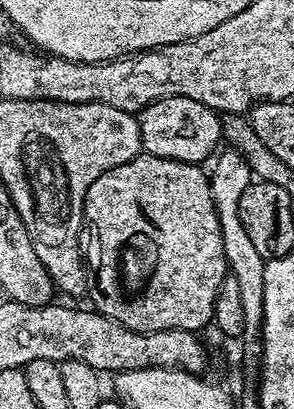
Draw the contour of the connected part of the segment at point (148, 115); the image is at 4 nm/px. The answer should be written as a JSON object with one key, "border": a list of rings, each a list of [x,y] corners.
{"border":[[[163,97],[138,114],[140,122],[140,148],[150,155],[158,155],[162,159],[185,161],[191,165],[207,162],[217,152],[221,144],[221,114],[215,109],[206,107],[201,101],[189,97]]]}

